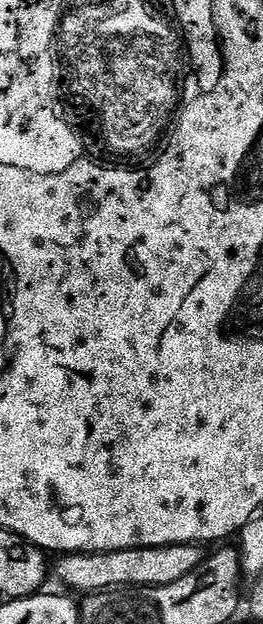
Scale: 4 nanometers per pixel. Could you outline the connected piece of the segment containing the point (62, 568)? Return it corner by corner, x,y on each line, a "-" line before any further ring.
167,544
161,548
131,548
117,552
94,552
91,554
64,554
55,561
54,576
73,593
91,594
106,592
109,588
153,588
170,586
178,578
200,567
206,555
199,544

